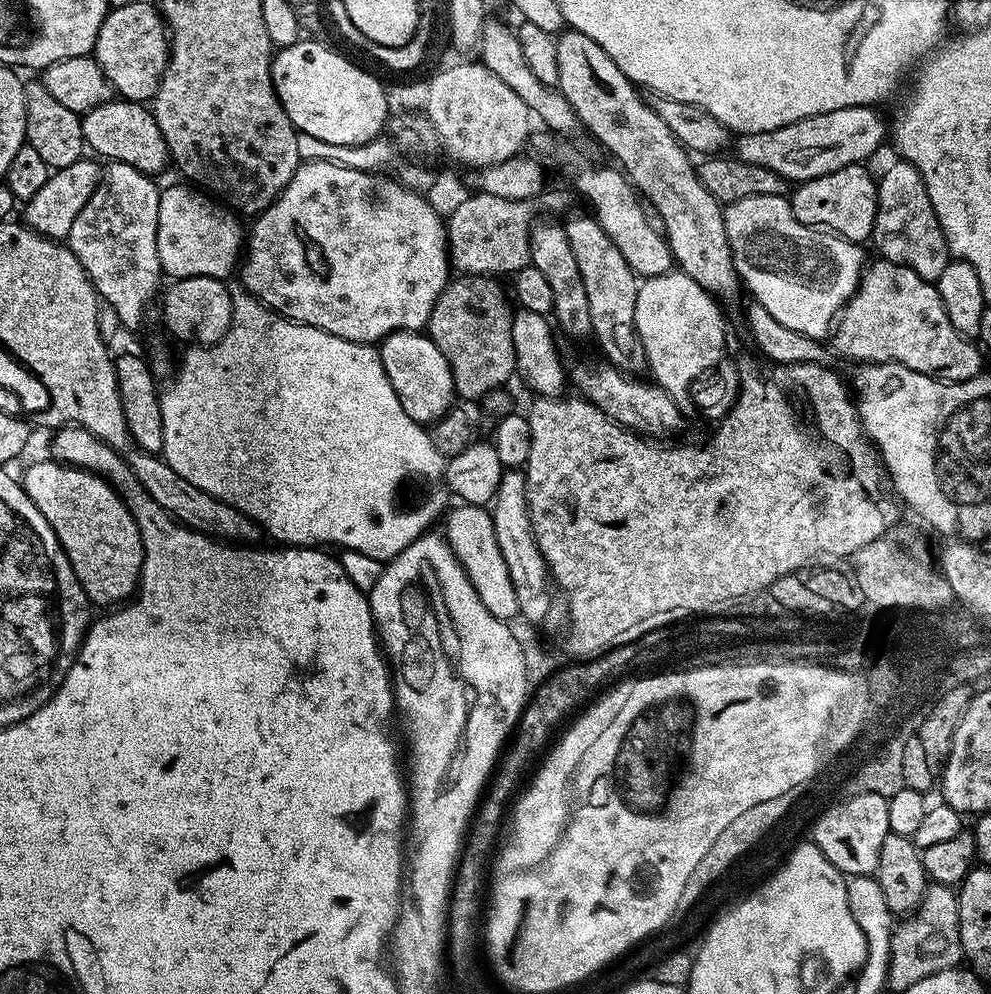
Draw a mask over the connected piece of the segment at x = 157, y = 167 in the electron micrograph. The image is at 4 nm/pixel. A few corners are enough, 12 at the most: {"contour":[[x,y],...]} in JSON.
{"contour":[[113,98],[83,113],[85,145],[157,174],[170,160],[151,107]]}

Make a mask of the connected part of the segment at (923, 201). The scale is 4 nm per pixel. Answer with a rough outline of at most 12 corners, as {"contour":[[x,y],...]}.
{"contour":[[922,174],[878,176],[870,244],[934,282],[948,243]]}

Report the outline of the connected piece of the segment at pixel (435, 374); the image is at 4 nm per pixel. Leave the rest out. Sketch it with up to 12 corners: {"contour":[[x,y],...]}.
{"contour":[[423,331],[379,341],[402,410],[431,426],[456,387],[442,350]]}

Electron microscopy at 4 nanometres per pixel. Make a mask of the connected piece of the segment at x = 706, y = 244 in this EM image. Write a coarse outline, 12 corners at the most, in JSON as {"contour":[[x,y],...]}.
{"contour":[[555,37],[555,87],[660,215],[675,267],[741,291],[724,208],[614,58]]}

